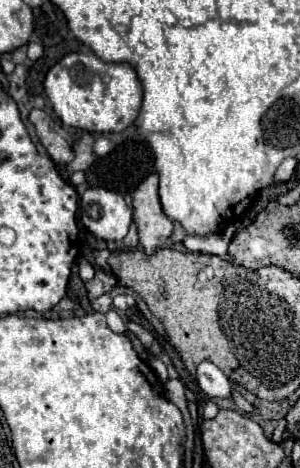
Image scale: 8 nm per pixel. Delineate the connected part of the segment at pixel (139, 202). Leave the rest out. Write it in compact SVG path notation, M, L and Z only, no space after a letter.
M149 174L133 196L133 220L139 226L139 244L147 254L153 254L173 234L173 220L163 212L159 194L159 174Z

